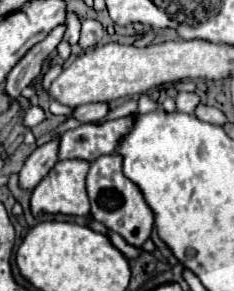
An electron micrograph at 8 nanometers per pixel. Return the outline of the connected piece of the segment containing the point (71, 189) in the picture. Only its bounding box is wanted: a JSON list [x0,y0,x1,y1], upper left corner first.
[31,160,89,218]

